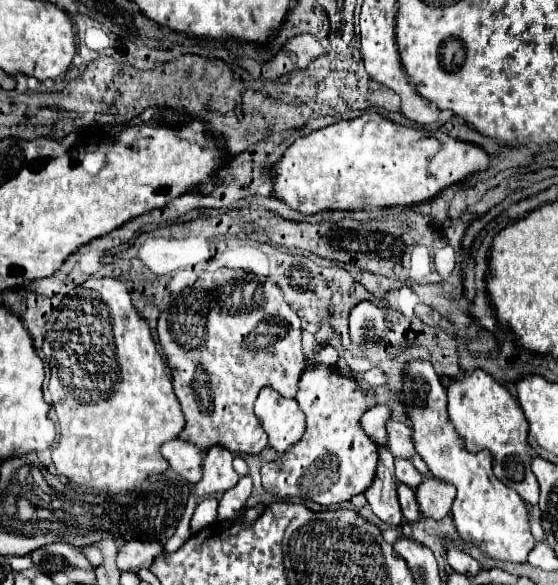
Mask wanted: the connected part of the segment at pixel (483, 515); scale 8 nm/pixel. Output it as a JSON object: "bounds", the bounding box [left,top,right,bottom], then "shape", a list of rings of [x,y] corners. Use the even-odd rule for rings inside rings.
{"bounds":[401,359,535,563],"shape":[[[411,359],[405,363],[401,377],[401,397],[405,413],[411,421],[411,441],[415,451],[423,457],[429,473],[437,479],[445,479],[457,487],[457,497],[451,507],[453,521],[463,541],[479,547],[481,553],[503,563],[525,563],[527,553],[533,549],[535,539],[531,535],[525,503],[517,491],[505,487],[493,475],[493,463],[489,451],[469,453],[447,419],[445,387],[435,373],[433,365],[423,359]]]}

